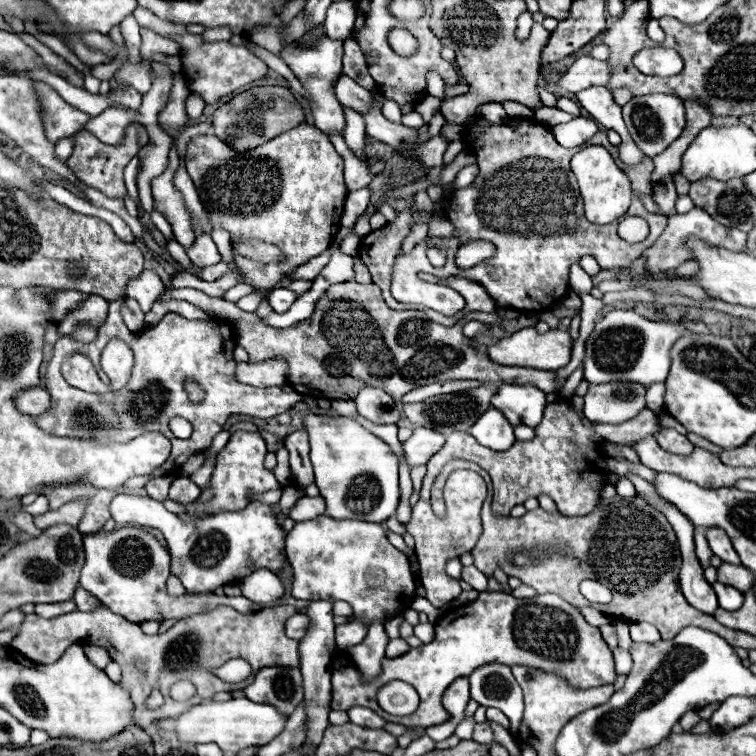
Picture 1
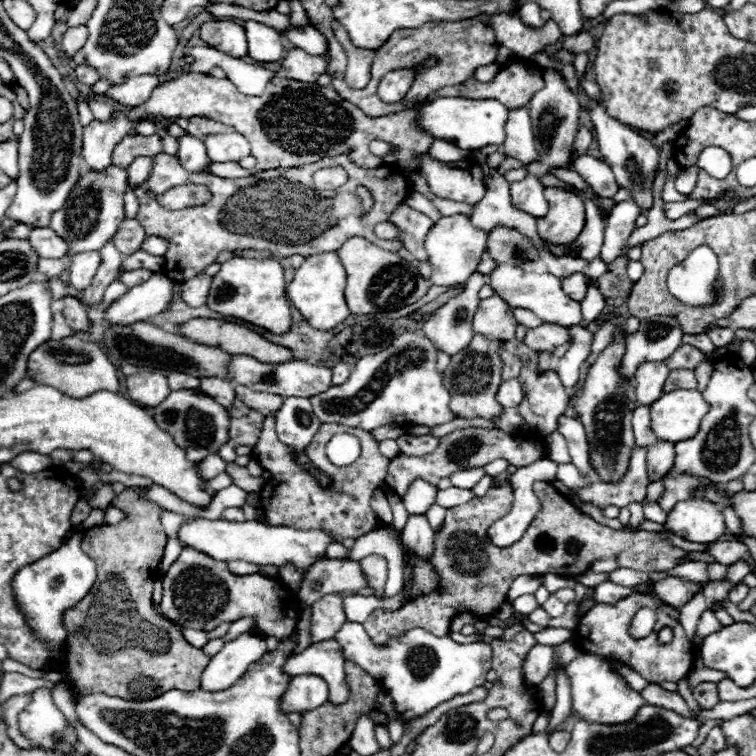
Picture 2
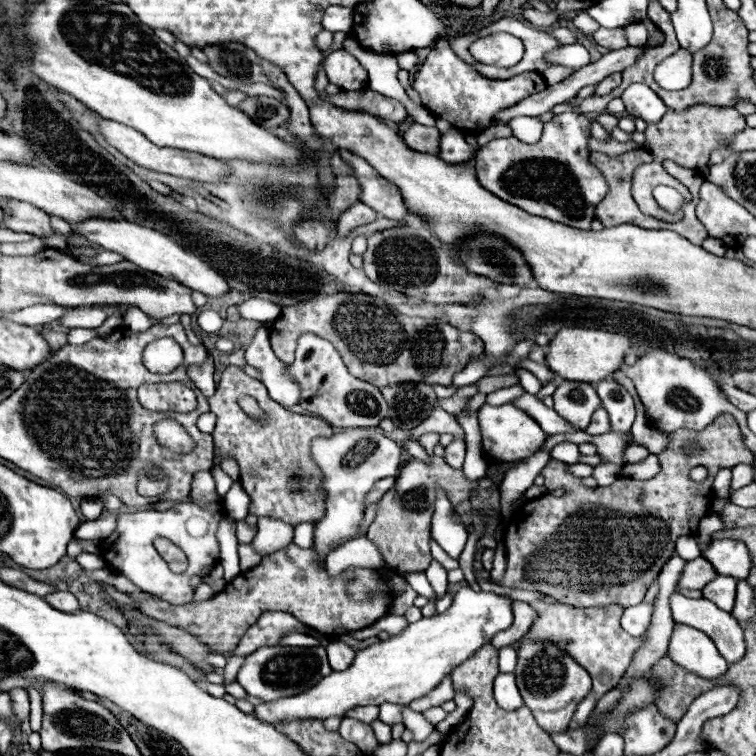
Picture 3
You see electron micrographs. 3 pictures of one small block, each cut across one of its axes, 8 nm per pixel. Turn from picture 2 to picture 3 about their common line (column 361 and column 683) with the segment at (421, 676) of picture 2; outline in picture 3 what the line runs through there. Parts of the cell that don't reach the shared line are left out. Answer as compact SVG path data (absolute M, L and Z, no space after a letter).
M686 624L674 626L667 655L686 670L710 680L722 676L729 668L729 664L714 648L712 640L704 632Z

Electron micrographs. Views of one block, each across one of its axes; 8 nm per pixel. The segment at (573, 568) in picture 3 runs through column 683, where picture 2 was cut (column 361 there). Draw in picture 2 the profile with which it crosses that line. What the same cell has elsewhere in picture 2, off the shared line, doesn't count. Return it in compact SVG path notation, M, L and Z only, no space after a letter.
M266 416L262 424L260 438L254 446L254 456L262 464L264 470L272 474L272 480L268 480L260 492L260 508L274 526L292 526L298 530L324 530L332 536L334 542L342 542L344 538L360 538L372 530L376 530L380 524L376 512L370 506L370 498L374 490L384 482L388 472L388 458L378 452L378 442L372 438L366 430L356 430L354 436L360 440L362 452L358 460L350 466L334 466L330 464L326 456L326 444L330 438L338 432L346 432L348 426L342 424L322 424L320 432L307 446L305 452L316 468L324 470L332 476L334 484L332 488L324 490L318 486L314 476L310 476L306 470L296 466L292 460L292 452L286 444L282 444L274 432L274 416Z

